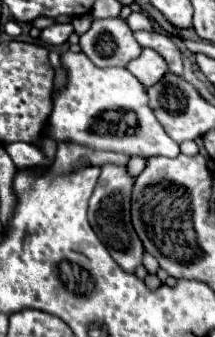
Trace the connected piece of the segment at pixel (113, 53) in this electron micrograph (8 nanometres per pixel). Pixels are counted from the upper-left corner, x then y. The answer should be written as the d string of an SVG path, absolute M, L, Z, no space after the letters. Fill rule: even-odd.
M120 16L94 20L90 30L80 36L80 46L82 52L100 68L126 66L142 52L128 22Z

